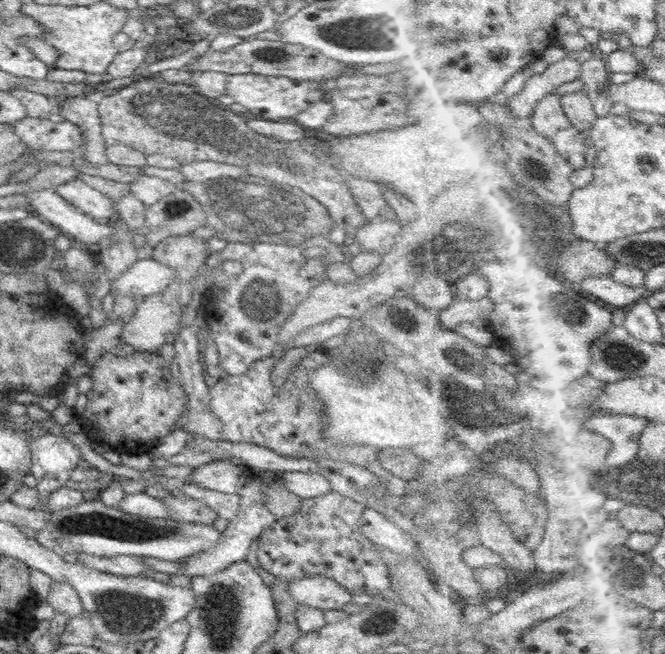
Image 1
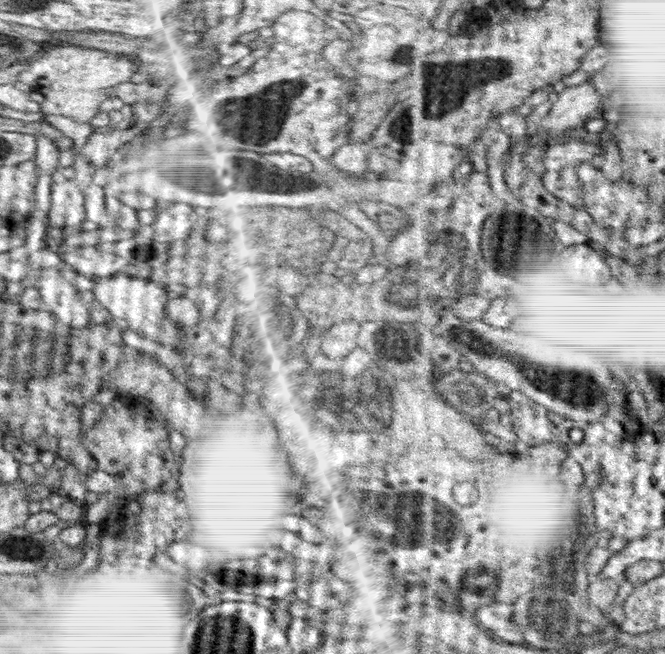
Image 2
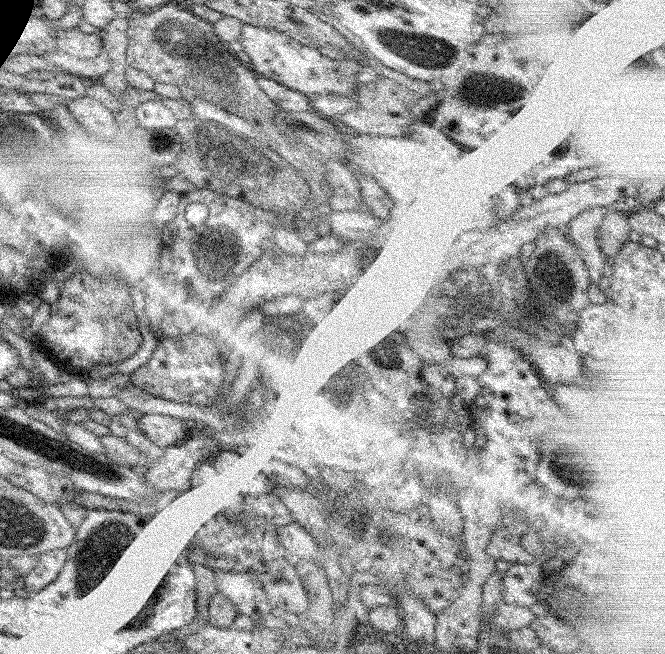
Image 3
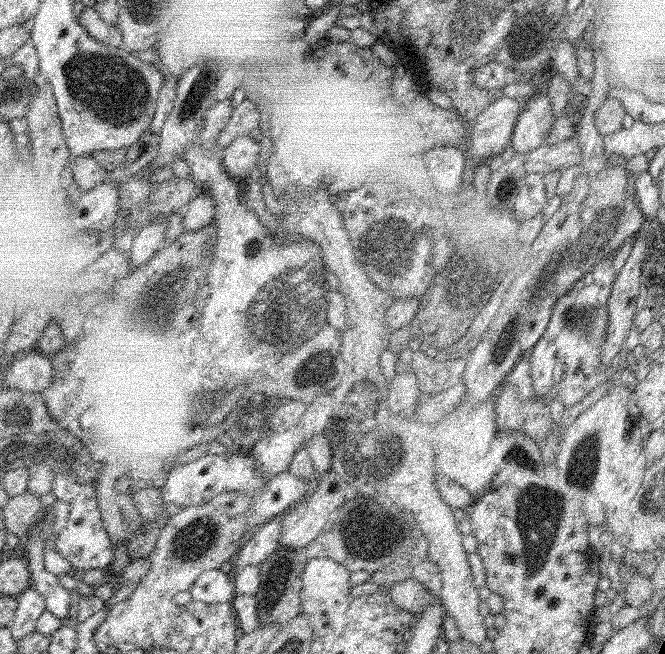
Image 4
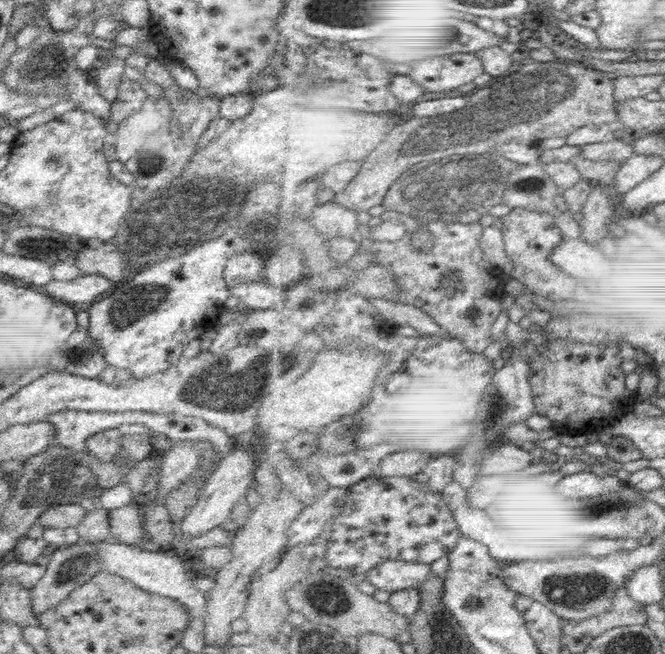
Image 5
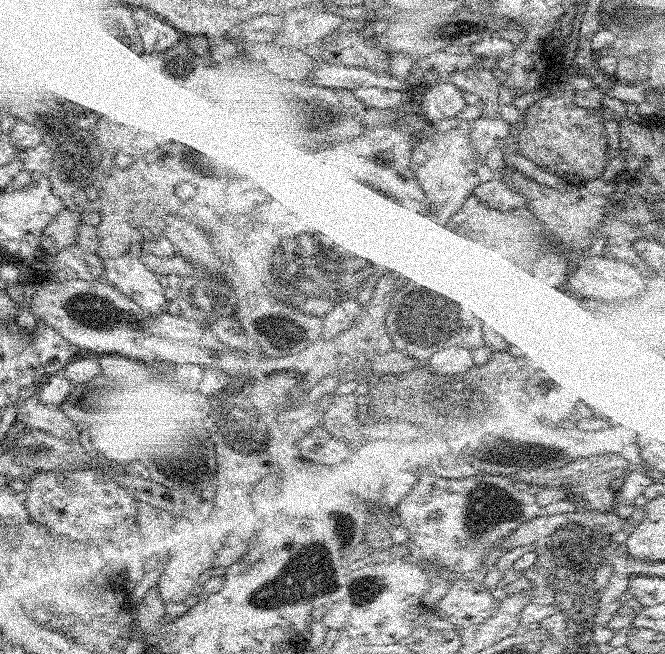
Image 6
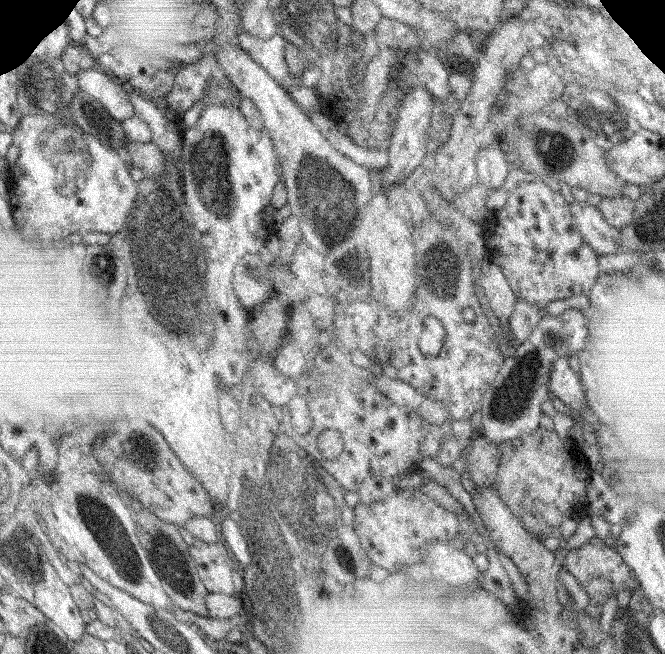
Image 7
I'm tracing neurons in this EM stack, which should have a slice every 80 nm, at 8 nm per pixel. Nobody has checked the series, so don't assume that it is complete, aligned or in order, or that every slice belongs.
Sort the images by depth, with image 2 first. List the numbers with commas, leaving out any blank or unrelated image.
2, 6, 4, 3, 1, 5, 7

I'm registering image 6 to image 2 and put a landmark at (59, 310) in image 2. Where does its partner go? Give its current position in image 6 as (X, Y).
(664, 250)

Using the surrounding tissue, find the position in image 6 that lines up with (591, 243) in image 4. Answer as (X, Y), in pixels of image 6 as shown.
(559, 478)

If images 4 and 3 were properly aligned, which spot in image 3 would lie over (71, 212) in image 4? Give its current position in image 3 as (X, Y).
(260, 615)

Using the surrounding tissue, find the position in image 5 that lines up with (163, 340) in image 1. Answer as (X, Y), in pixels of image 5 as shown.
(548, 320)

